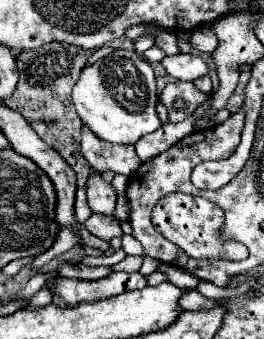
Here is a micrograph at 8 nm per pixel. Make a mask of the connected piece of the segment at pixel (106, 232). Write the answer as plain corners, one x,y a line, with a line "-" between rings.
93,214
87,222
85,222
85,228
95,234
97,238
109,242
111,238
115,236
123,236
121,228
119,228
119,222
115,218
109,218
109,216
99,216
99,214

